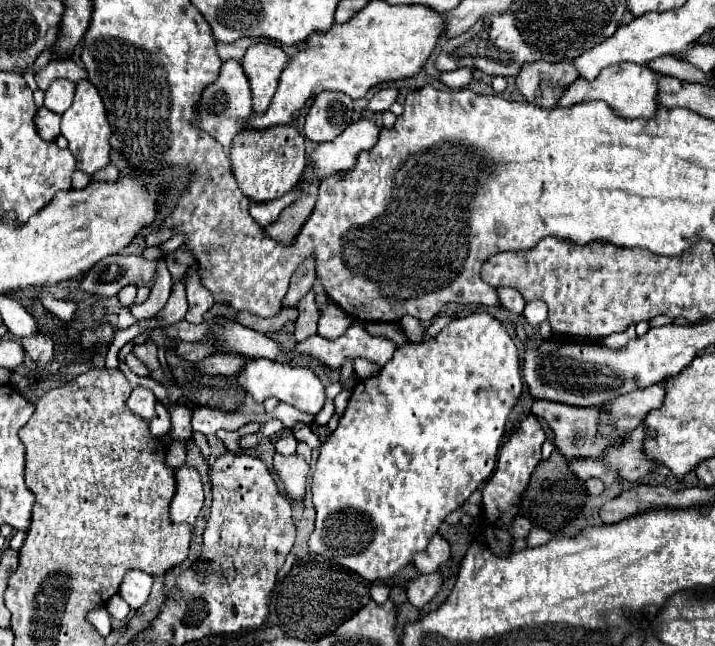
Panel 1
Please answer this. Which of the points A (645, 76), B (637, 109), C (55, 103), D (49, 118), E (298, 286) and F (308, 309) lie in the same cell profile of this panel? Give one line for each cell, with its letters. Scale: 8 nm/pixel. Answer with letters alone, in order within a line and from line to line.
A B
C
D
E
F

